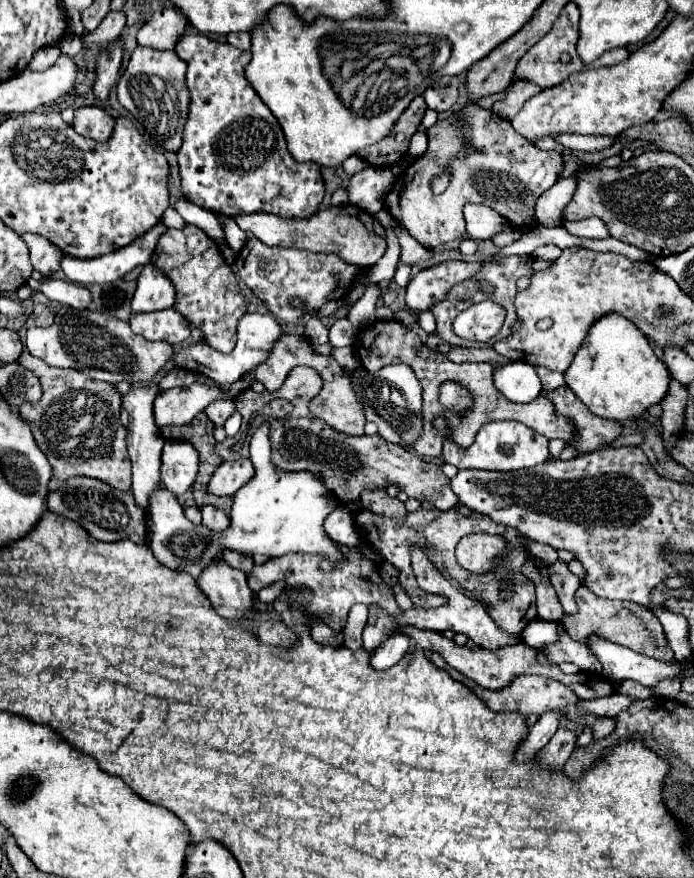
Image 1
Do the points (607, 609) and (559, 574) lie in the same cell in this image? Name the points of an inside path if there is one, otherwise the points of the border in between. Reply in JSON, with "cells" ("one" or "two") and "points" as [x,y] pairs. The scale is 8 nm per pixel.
{"cells":"two","points":[[563,613],[576,613],[577,604],[574,600],[574,596],[576,590],[578,590],[578,588],[583,583]]}

